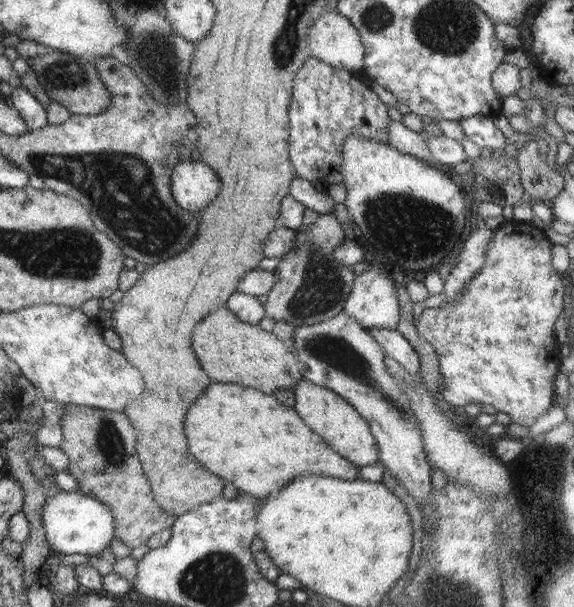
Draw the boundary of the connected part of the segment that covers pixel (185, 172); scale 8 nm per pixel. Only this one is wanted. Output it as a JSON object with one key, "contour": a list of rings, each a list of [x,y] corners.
{"contour":[[[190,158],[172,169],[170,186],[176,204],[184,210],[197,213],[216,198],[221,182],[204,161]]]}

